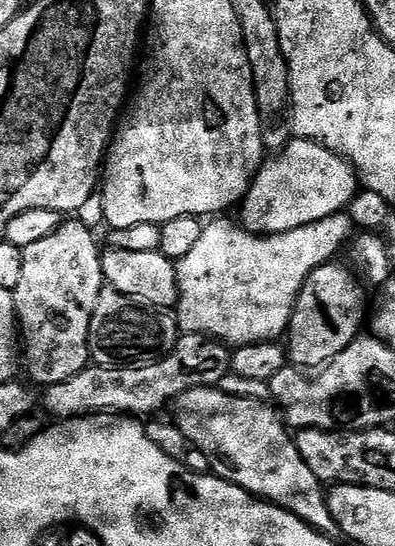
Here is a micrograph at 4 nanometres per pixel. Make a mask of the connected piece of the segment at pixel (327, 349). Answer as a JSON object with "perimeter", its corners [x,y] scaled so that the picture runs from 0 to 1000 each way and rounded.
{"perimeter":[[[835,476],[820,487],[797,491],[777,505],[767,527],[752,544],[752,555],[742,559],[742,577],[732,588],[727,606],[727,656],[744,672],[803,670],[820,674],[843,661],[858,645],[868,645],[894,626],[904,625],[914,604],[914,581],[924,575],[924,546],[914,540],[914,524],[904,509],[873,487],[861,487],[853,476]]]}

